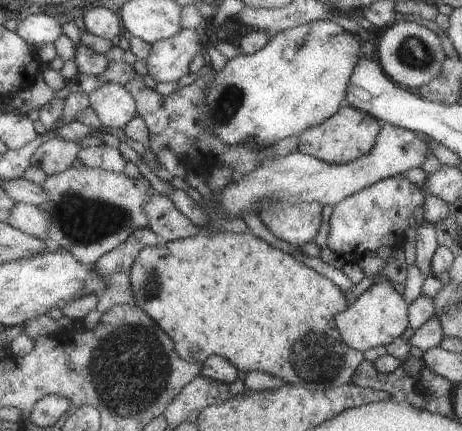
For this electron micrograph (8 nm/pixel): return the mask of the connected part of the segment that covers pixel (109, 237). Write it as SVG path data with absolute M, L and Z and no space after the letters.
M71 166L62 173L49 175L45 182L41 183L41 186L49 195L48 201L39 206L45 211L50 224L47 250L70 250L86 265L93 266L103 254L113 250L119 244L123 244L130 235L133 235L134 230L150 224L150 218L146 215L145 206L146 203L150 202L153 190L149 186L149 181L143 176L133 178L125 175L123 171L111 172L102 168L76 168Z

